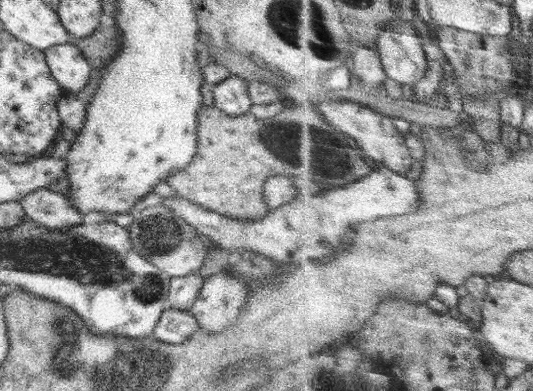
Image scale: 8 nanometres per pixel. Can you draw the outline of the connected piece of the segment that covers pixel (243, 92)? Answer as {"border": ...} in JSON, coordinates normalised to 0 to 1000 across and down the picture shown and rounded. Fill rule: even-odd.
{"border":[[[435,192],[400,217],[402,271],[428,297],[448,299],[469,289],[473,258],[463,212],[452,194]]]}

